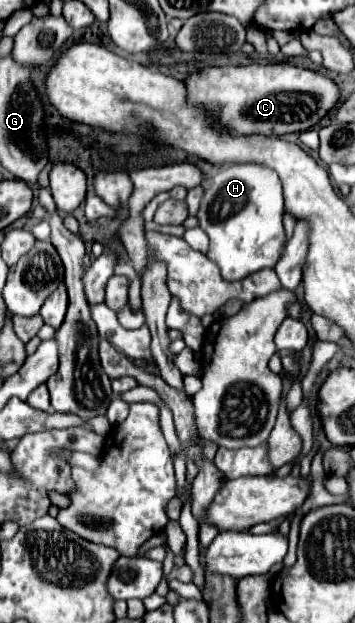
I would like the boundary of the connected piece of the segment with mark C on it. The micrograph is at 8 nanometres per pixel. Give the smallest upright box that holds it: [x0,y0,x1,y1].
[184,64,338,136]

